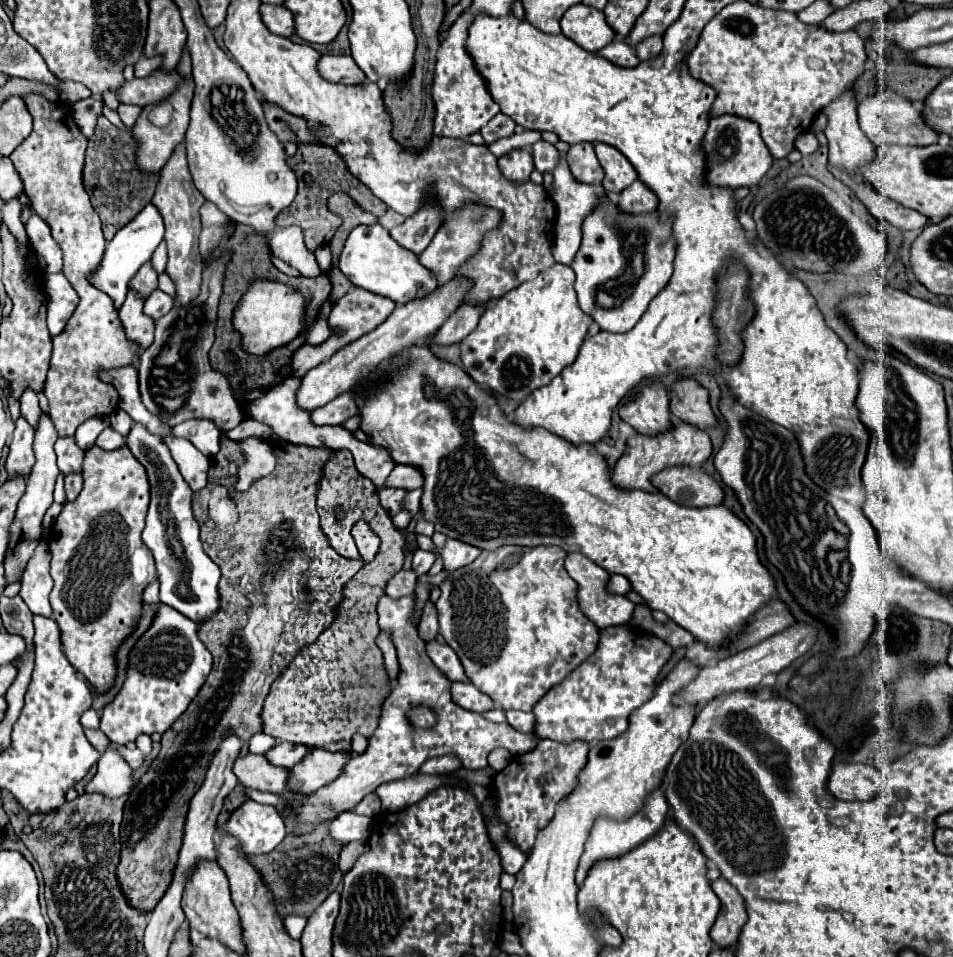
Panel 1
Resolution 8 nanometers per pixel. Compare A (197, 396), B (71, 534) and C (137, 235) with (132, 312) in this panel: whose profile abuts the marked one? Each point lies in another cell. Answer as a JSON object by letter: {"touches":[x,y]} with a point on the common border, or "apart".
{"A":{"touches":[153,339]},"B":"apart","C":{"touches":[125,299]}}

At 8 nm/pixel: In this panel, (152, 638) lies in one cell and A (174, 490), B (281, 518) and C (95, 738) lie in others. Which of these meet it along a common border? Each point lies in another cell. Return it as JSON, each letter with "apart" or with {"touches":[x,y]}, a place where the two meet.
{"A":{"touches":[179,612]},"B":{"touches":[202,684]},"C":{"touches":[105,734]}}

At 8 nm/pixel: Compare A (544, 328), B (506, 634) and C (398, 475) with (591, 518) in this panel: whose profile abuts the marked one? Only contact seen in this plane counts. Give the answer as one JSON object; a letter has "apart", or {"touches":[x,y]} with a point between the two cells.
{"A":{"touches":[473,379]},"B":{"touches":[526,547]},"C":{"touches":[415,468]}}

